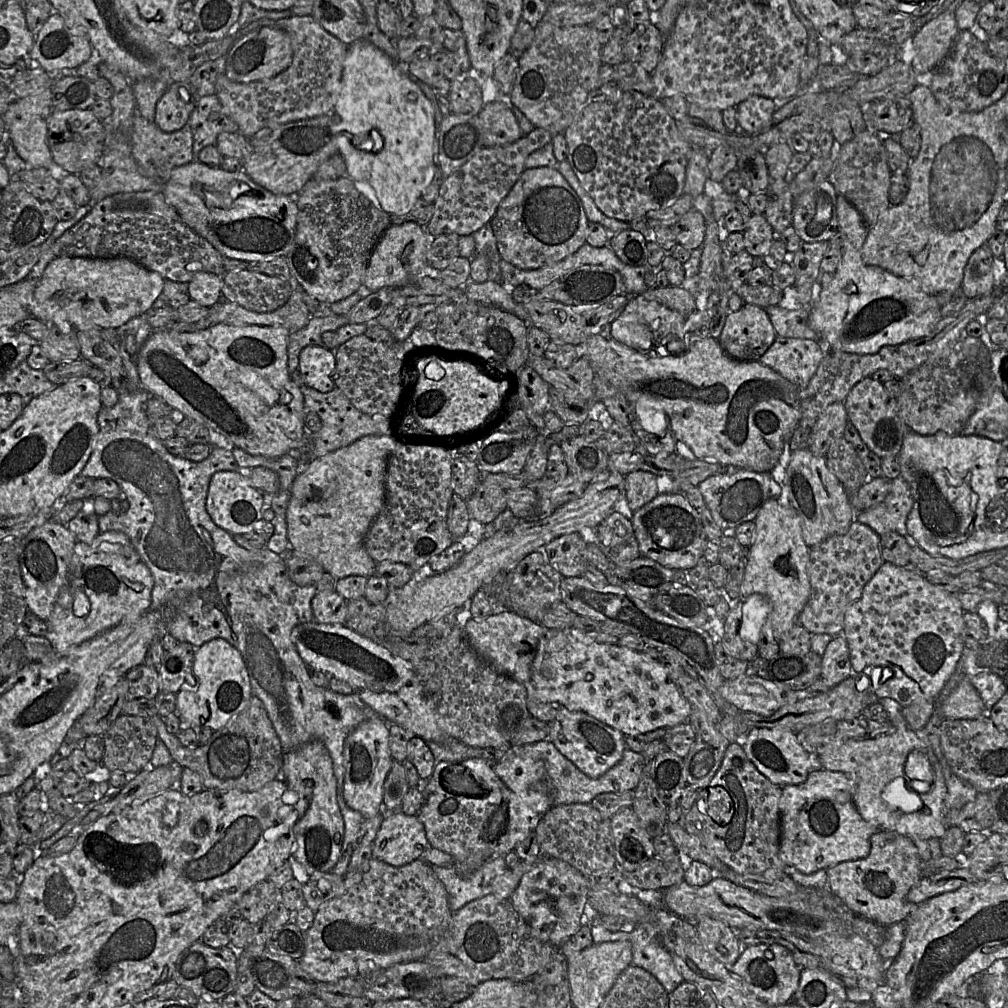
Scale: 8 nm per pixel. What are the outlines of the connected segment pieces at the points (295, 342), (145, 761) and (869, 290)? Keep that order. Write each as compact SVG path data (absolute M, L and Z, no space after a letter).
M346 315L310 317L308 323L302 329L291 333L288 337L289 373L291 374L294 370L299 369L299 355L304 347L322 344L322 333L337 331L345 324L348 324Z
M121 714L104 733L103 738L102 766L110 772L121 770L123 772L138 773L150 766L150 760L158 740L158 733L151 717Z
M837 195L839 231L843 235L842 259L833 274L822 276L818 293L810 306L809 323L831 351L874 354L884 346L898 345L931 333L942 319L940 307L932 295L925 293L915 279L897 276L879 266L868 266L862 260L862 247L869 227L859 211L843 195Z

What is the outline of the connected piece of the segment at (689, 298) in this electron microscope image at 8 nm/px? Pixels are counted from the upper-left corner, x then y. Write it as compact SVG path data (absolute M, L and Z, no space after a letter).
M668 286L665 288L649 288L638 296L655 301L674 310L684 317L696 310L696 298L682 287Z

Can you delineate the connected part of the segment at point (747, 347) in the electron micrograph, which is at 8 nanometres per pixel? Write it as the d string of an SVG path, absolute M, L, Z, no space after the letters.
M745 303L738 311L729 313L718 342L735 360L758 361L776 338L765 308Z

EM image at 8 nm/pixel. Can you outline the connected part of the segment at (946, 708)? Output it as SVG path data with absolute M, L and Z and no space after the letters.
M963 678L940 705L943 719L977 719L987 714L984 703L968 678Z

